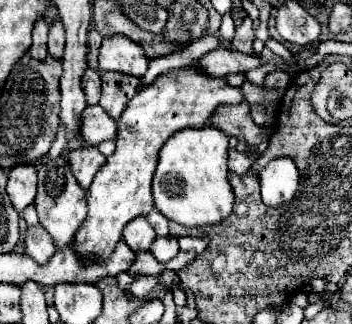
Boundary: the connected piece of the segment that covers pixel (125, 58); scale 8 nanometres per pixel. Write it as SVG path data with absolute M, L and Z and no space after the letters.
M109 37L103 39L99 47L99 67L101 71L117 71L125 75L143 77L147 71L147 57L137 43L131 43L127 37Z

